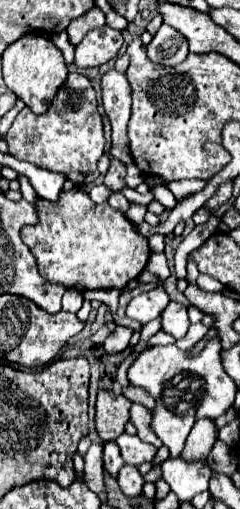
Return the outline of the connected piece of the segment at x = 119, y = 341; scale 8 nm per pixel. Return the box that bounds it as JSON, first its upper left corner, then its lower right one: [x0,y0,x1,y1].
[103,326,133,354]

